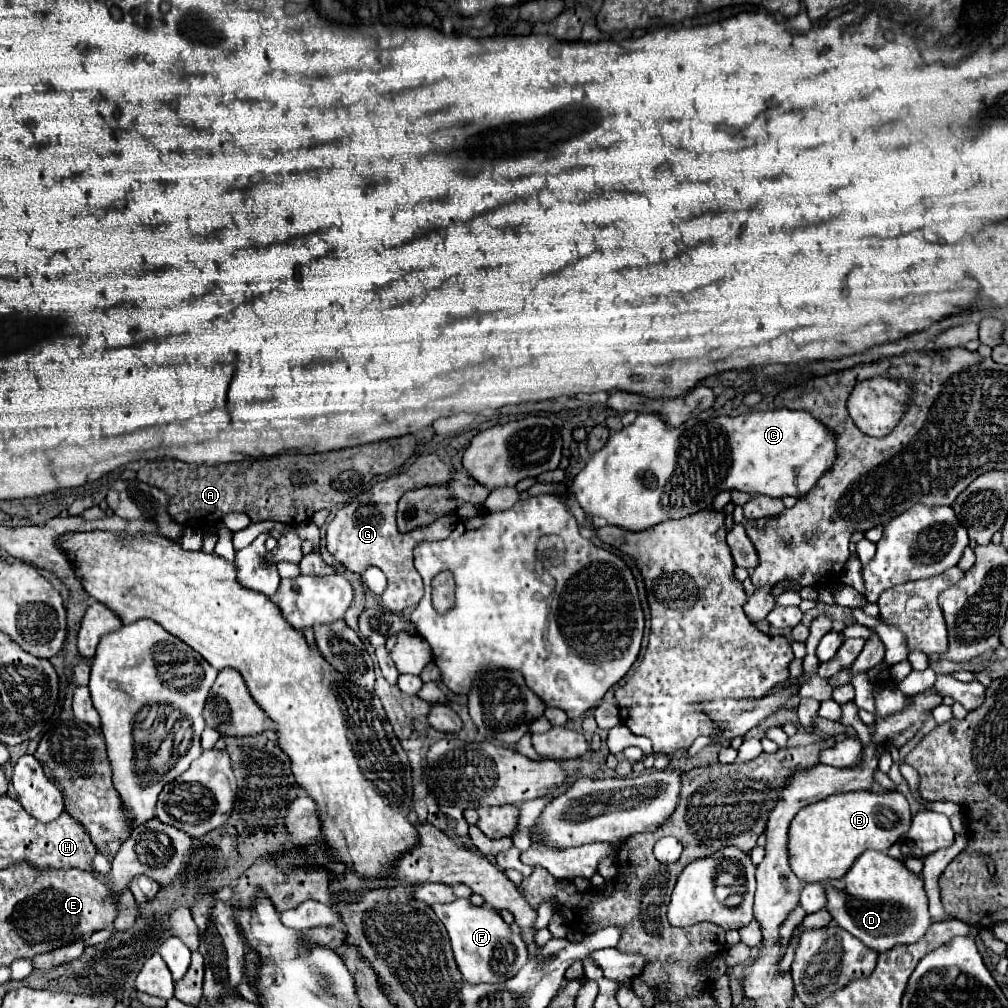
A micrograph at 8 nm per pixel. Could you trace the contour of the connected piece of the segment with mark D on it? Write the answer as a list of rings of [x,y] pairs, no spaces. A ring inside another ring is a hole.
[[[863,852],[853,868],[841,880],[829,880],[825,890],[833,920],[875,952],[887,952],[893,946],[917,942],[933,924],[923,876],[913,874],[901,860],[883,852]]]

